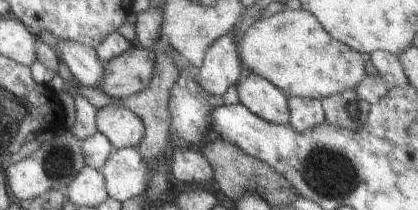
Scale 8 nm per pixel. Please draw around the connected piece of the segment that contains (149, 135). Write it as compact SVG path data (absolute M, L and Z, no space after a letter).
M171 52L155 53L155 70L153 70L153 74L151 74L151 80L149 80L147 88L139 94L133 94L133 96L123 99L110 98L107 94L101 92L99 88L85 88L85 86L79 86L70 75L67 66L65 66L65 62L63 62L59 56L57 57L57 64L59 64L59 66L57 66L57 75L61 77L63 81L63 92L71 95L73 94L73 86L75 86L77 92L79 92L79 96L83 96L95 109L111 106L111 104L113 104L125 108L125 110L129 110L129 112L134 112L141 120L144 134L141 141L137 144L136 150L143 156L145 162L147 162L147 170L149 170L150 179L150 175L153 174L153 168L155 168L155 164L157 164L157 156L161 156L161 154L166 156L170 147L170 142L167 142L169 136L167 136L167 106L165 106L165 102L167 102L167 96L169 96L169 88L171 88L173 82L180 74L179 68L177 68L177 66L173 64L173 60L171 60Z

